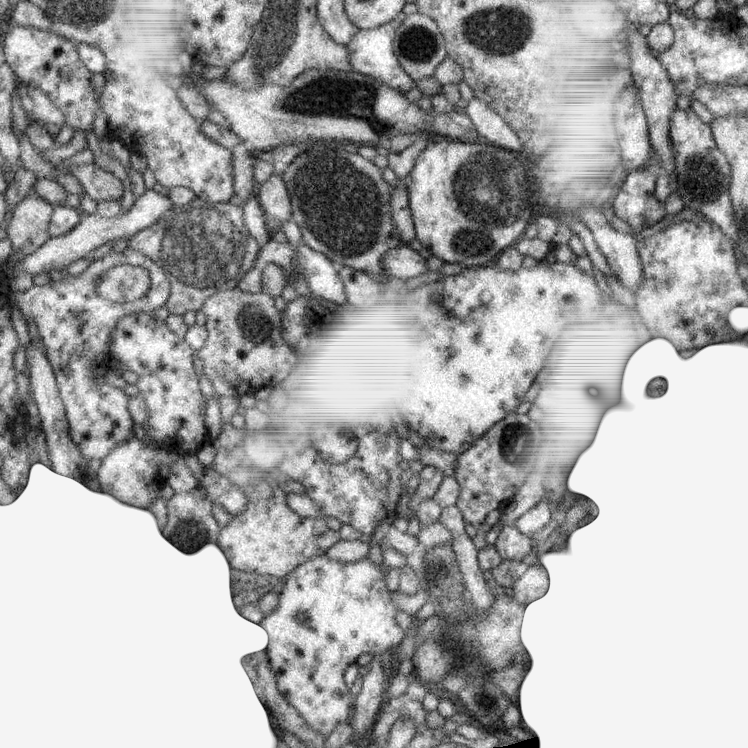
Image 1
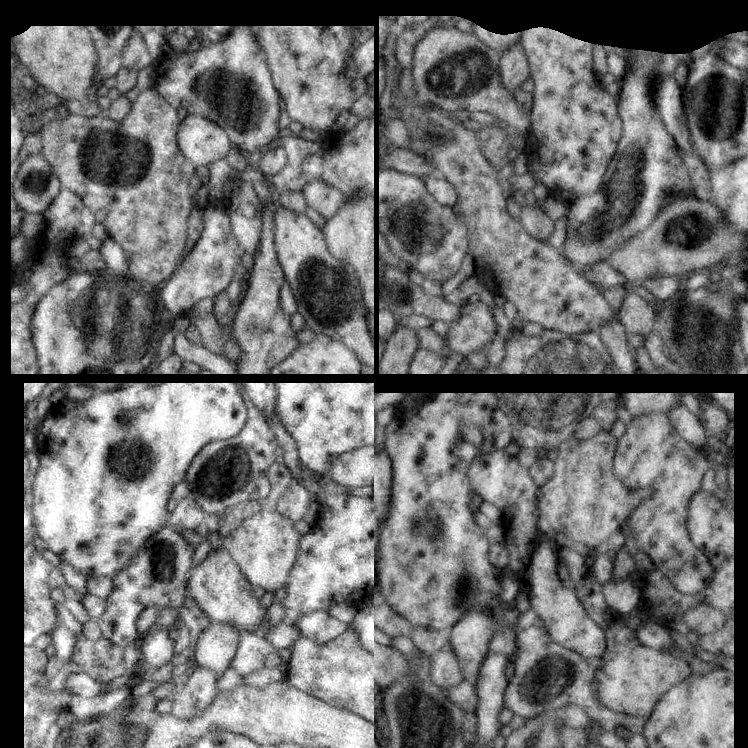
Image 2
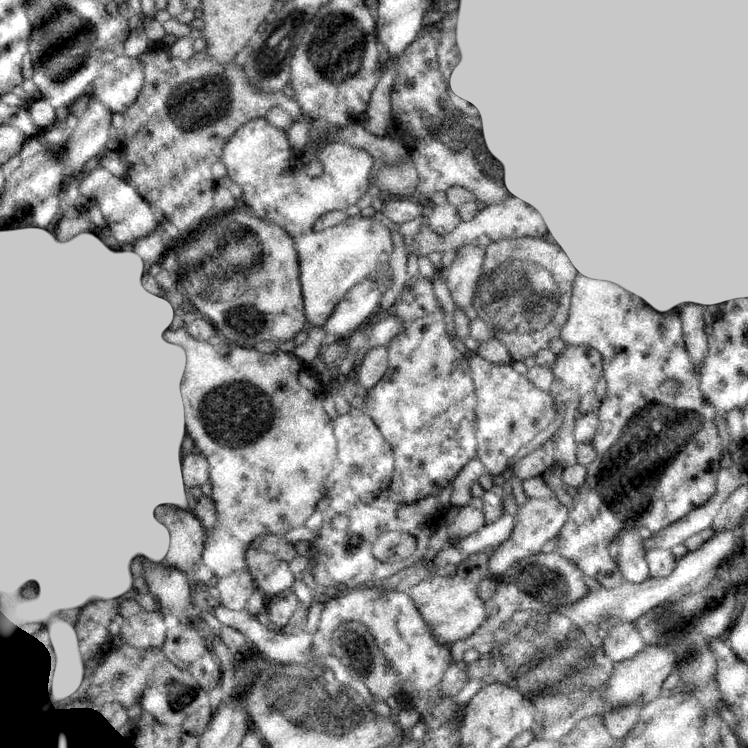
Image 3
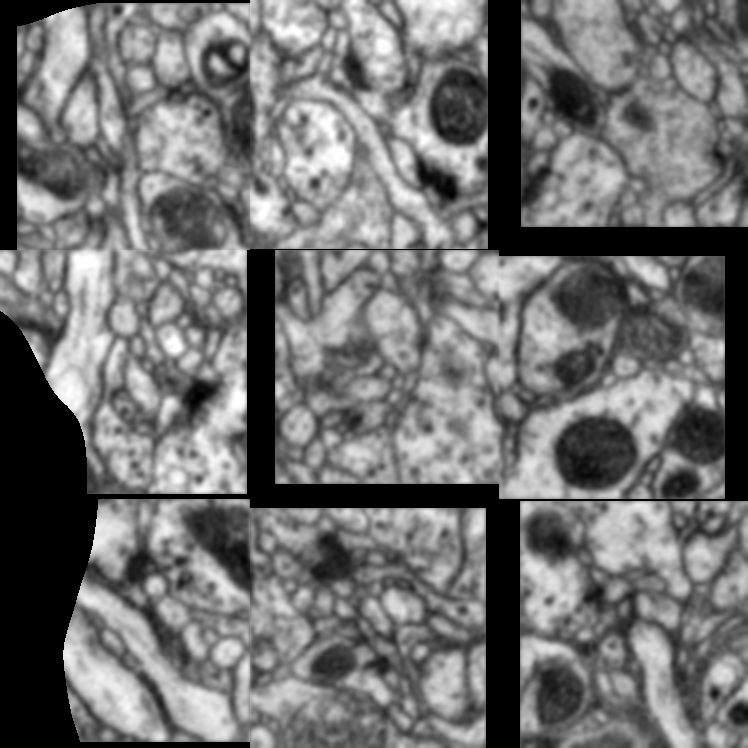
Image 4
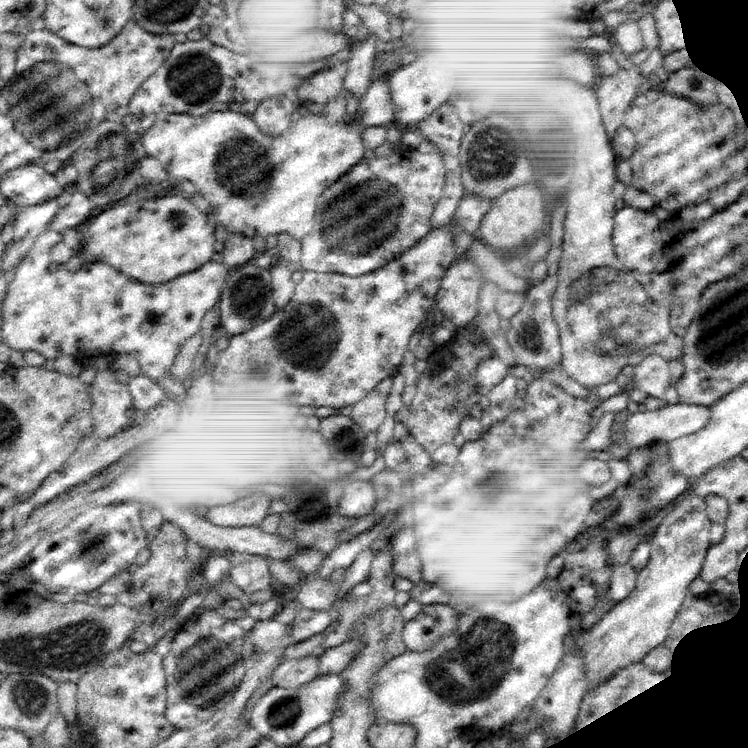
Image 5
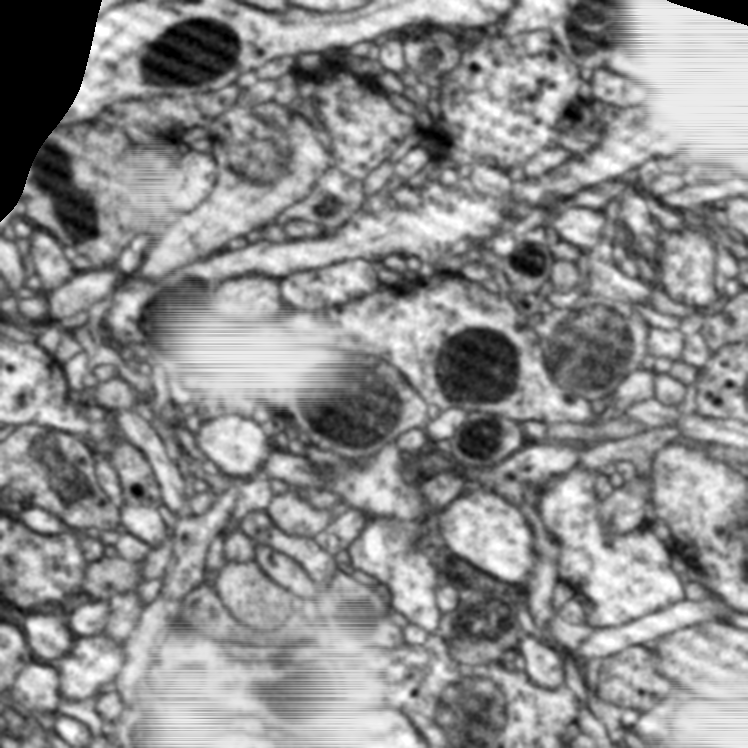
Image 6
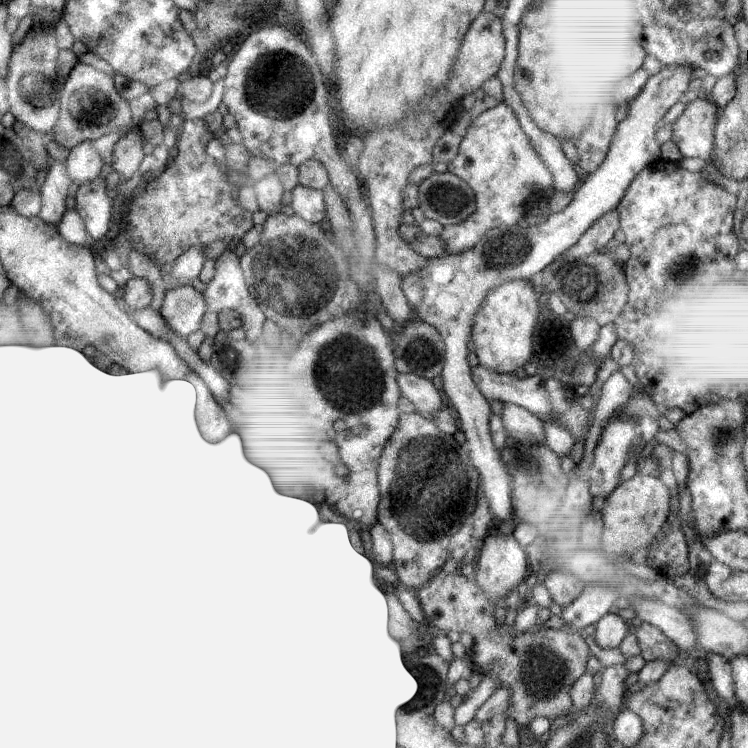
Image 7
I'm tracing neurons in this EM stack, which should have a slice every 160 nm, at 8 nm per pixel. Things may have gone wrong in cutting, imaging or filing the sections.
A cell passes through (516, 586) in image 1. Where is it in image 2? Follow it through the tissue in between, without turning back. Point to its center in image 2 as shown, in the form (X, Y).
(199, 690)

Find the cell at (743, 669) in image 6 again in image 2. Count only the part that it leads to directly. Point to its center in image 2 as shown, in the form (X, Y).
(48, 32)

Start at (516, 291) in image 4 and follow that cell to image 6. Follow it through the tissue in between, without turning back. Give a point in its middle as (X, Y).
(627, 576)

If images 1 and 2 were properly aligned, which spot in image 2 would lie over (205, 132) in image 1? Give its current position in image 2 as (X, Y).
(561, 266)

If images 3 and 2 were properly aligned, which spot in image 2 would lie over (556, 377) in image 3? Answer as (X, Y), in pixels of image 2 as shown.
(521, 471)

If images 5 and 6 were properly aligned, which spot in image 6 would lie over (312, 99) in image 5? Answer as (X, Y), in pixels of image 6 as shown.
(296, 516)

